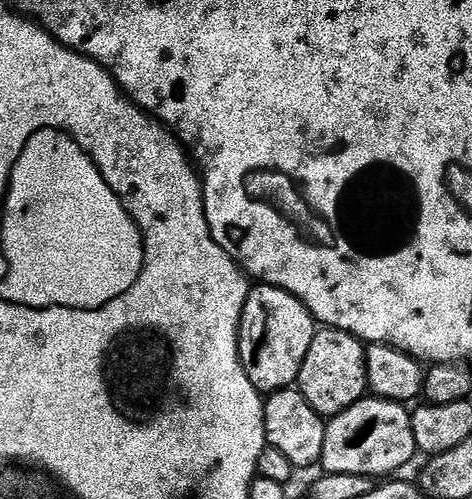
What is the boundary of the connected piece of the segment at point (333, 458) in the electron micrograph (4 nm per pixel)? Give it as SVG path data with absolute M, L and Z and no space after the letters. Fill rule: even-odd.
M365 398L350 406L342 414L331 417L326 424L326 440L322 446L320 464L324 472L338 474L354 474L355 476L370 476L373 478L388 478L391 472L404 468L412 459L417 459L418 453L414 442L412 429L412 414L405 405L393 400Z

